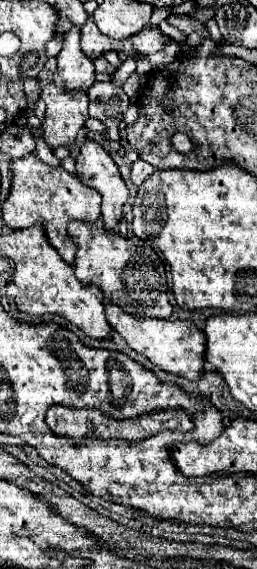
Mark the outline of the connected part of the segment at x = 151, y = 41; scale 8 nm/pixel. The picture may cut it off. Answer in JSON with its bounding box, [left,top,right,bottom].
[132,28,168,56]

